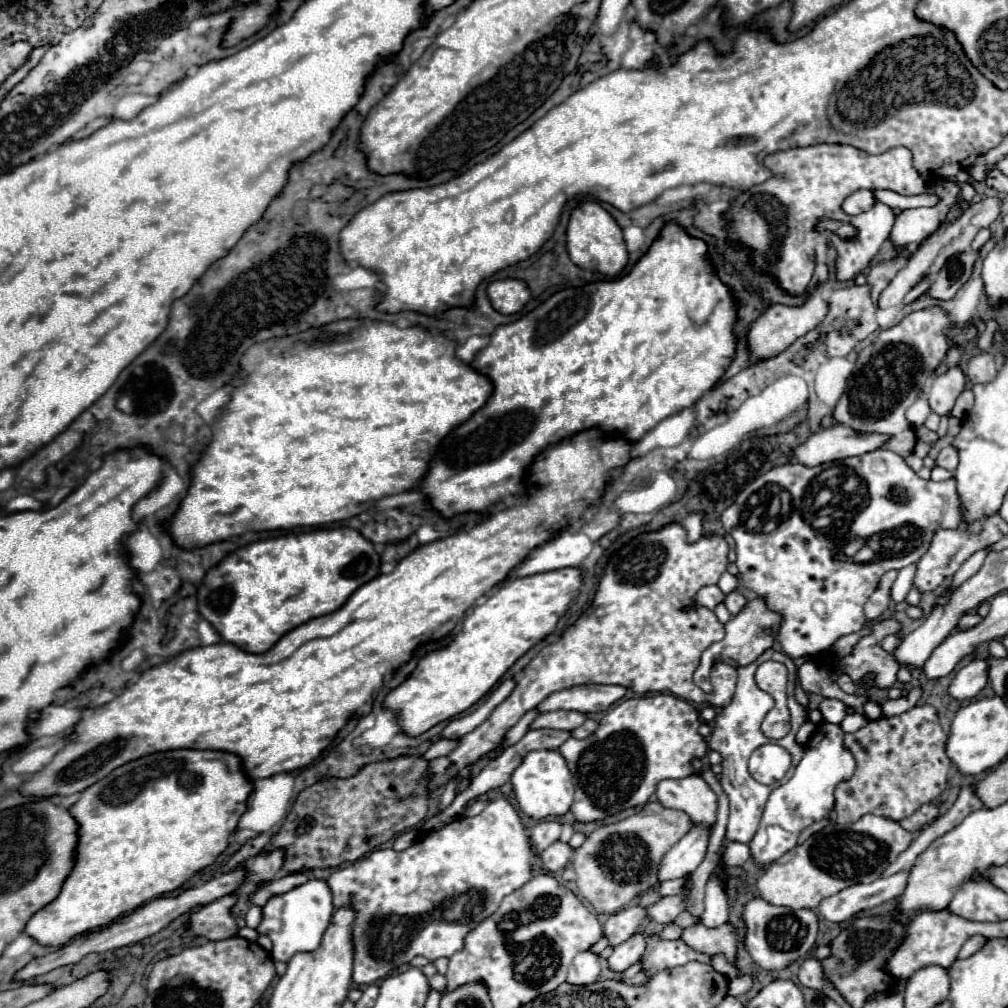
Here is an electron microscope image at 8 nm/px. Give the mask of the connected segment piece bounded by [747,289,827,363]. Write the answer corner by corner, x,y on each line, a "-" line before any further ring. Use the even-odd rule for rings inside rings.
817,289
815,293
807,295
805,303
797,309
793,307
783,307
783,305
773,305
767,311
763,311
751,325
749,325
749,333
747,333
747,349
749,349
749,363
755,361
765,361
771,357
777,357
779,353
783,353
797,337
805,335
807,331
815,329
821,319
827,313
827,301
821,297
821,289

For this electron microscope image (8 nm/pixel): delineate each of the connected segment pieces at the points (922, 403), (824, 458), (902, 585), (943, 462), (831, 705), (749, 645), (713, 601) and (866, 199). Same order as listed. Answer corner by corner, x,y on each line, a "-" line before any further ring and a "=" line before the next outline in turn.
921,397
921,399
917,399
917,401
909,407
909,411
907,411
907,419
909,419
911,425
919,427
919,425
925,423
925,419
927,419
929,413
931,413
931,407
929,407
927,399
=
835,425
835,427
813,433
803,445
799,445
799,449
795,449
789,463
815,467
815,465
823,465
829,461
839,461
839,459
847,459
853,455
875,451
885,441
887,441
885,435
875,435
875,433
857,435
849,427
=
907,565
907,567
903,567
903,569
899,571
899,577
897,577
897,581
893,583
893,587
891,587
891,599
893,599
895,603
901,603
901,601
907,597
909,589
913,587
915,569
917,569
917,565
=
949,445
949,447
941,449
941,453
937,457
937,465
943,467
943,469
947,469
947,471
955,471
957,465
959,465
959,455
955,453
955,447
=
823,699
817,709
821,711
823,721
827,721
827,723
841,723
841,721
845,719
845,715
847,715
847,709
845,709
845,707
847,707
847,705
845,705
843,701
=
755,597
753,601
749,601
739,615
731,617
725,623
725,637
719,643
713,643
711,647
707,647
701,655
701,661
695,669
695,685
701,687
705,693
711,691
711,683
709,683
709,669
713,663
717,661
725,661
725,663
733,663
737,665
749,665
753,663
765,649
769,649
775,643
779,625
783,623
783,617
779,617
779,613
771,613
771,609
767,609
767,603
763,601
763,597
=
717,585
705,586
695,595
695,601
699,605
705,605
707,609
715,609
715,605
723,603
723,599
725,599
725,595
721,593
721,589
=
861,189
845,199
842,209
848,215
855,216
871,209
875,200
876,198
871,190

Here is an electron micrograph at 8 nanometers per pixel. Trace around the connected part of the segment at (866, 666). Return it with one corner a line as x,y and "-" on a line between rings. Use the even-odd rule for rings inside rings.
893,619
887,621
877,621
871,635
863,637
855,647
853,653
849,657
841,659
841,671
847,673
855,683
861,681
861,677
869,671
873,671
877,677
877,687
893,687
897,683
897,671
900,669
899,663
895,663
889,653
885,653
879,647
879,641
885,635
897,633
901,629
901,625

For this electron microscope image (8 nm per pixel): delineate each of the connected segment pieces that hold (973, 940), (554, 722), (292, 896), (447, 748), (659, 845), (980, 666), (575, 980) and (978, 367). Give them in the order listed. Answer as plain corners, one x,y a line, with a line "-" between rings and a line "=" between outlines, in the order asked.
969,937
969,939
965,941
965,945
961,947
961,951
959,951
959,959
971,957
971,955
977,953
985,943
987,943
987,937
=
551,711
551,713
539,715
531,723
531,729
549,727
549,729
565,729
565,731
571,731
571,729
579,727
585,719
587,719
587,715
585,713
579,713
579,711
=
309,879
305,885
295,887
283,895
275,895
263,907
263,921
259,933
273,941
273,961
289,961
297,951
315,951
333,917
333,895
323,879
=
441,739
436,741
422,755
427,761
449,754
458,744
459,740
=
659,801
647,803
639,813
597,827
587,835
585,843
573,851
573,869
577,873
579,893
593,905
597,913
613,915
641,893
651,893
659,887
657,871
663,855
693,827
687,813
667,809
=
973,659
955,673
949,685
949,695
957,701
973,699
985,687
987,677
987,663
983,659
=
583,951
573,959
567,981
573,985
591,985
593,981
597,981
599,973
601,973
599,955
595,955
593,951
=
979,353
969,361
967,379
971,383
991,383
997,377
997,363
991,353

